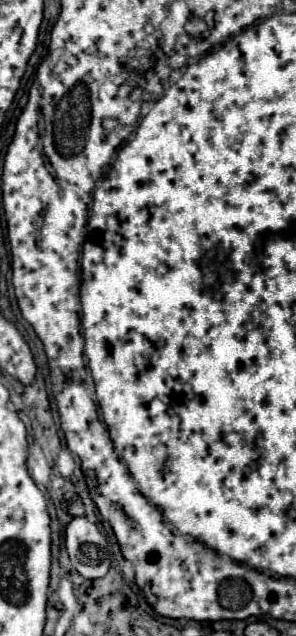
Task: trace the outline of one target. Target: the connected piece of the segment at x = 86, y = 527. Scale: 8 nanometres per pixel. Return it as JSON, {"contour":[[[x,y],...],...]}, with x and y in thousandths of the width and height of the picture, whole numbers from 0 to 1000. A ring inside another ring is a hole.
{"contour":[[[253,813],[220,835],[220,854],[247,892],[287,910],[334,910],[368,898],[368,879],[355,879],[358,846],[334,838],[321,822],[287,813]]]}

